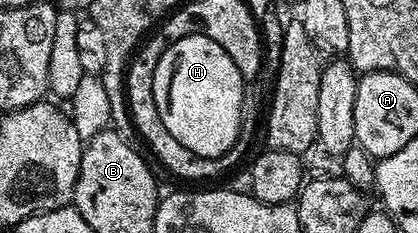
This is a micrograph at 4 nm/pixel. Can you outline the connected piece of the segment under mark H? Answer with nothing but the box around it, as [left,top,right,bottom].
[154,34,246,160]

